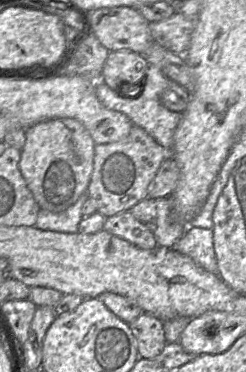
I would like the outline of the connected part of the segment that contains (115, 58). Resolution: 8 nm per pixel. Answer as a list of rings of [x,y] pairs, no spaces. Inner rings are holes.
[[[129,50],[110,52],[101,73],[101,81],[123,95],[141,87],[148,69],[142,54]]]

